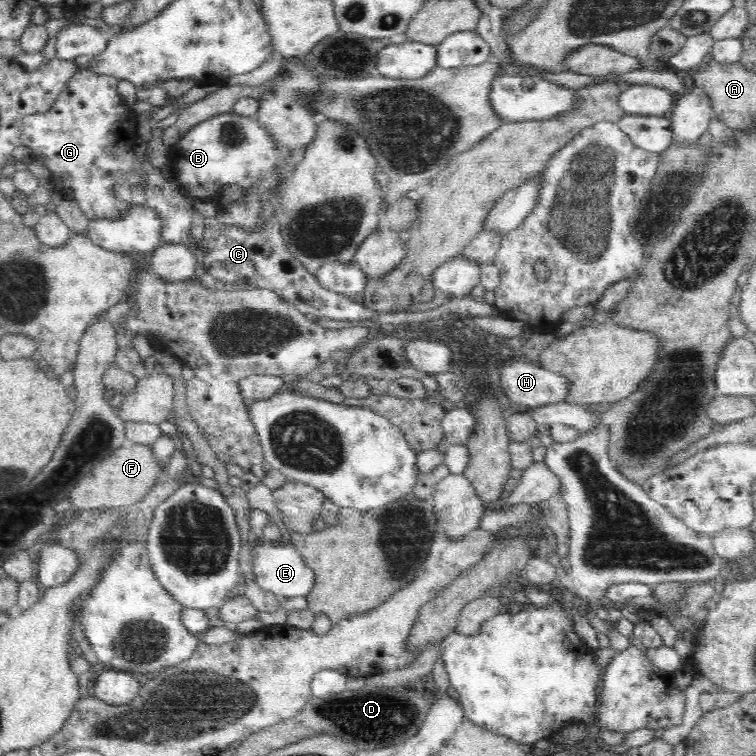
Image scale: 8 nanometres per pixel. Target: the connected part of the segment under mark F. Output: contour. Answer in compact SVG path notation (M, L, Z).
M133 444L131 448L118 448L113 454L94 465L90 474L82 478L68 498L72 501L74 512L84 509L125 509L136 504L157 484L163 470L160 461L154 457L152 445Z

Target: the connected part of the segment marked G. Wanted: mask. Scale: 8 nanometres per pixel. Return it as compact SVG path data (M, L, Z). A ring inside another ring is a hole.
M79 67L50 110L23 118L22 145L30 147L32 157L49 169L55 189L75 200L89 220L128 214L132 206L114 197L114 185L140 186L146 178L134 153L139 139L137 115L116 91L119 80Z

